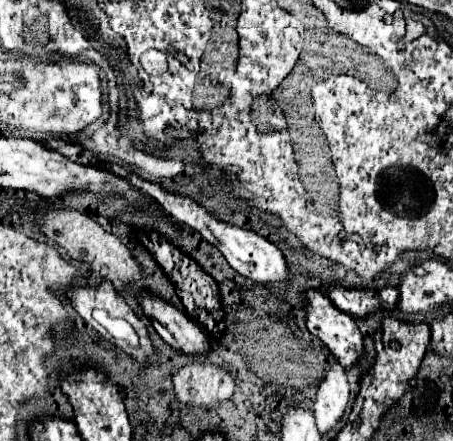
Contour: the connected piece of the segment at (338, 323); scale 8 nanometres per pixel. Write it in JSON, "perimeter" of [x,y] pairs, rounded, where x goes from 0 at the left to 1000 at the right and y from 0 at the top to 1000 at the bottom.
{"perimeter":[[[682,660],[678,678],[682,751],[726,787],[726,796],[762,837],[775,837],[801,810],[806,796],[801,760],[784,723],[744,701],[740,687],[704,660]]]}

